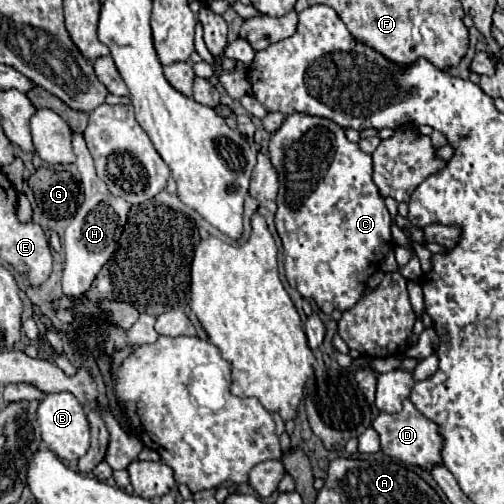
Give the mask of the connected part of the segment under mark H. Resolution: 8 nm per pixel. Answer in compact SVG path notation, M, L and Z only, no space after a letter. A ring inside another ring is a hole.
M72 134L72 146L74 146L76 166L82 176L82 188L86 198L84 198L84 204L76 210L70 226L64 232L64 252L66 252L64 264L66 266L64 266L61 283L64 295L73 297L74 300L81 300L84 292L90 288L96 278L98 270L108 262L108 258L116 250L130 206L120 196L114 196L104 184L104 180L98 178L92 164L92 156L86 148L82 134Z

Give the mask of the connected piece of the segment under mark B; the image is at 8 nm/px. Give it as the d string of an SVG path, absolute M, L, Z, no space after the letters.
M58 392L58 394L46 394L46 398L40 402L38 412L36 412L38 424L40 424L40 434L42 440L46 442L46 446L50 450L56 452L58 458L62 460L80 460L88 448L90 448L90 428L88 428L88 420L84 414L82 404L76 400L76 396L72 396L70 392Z

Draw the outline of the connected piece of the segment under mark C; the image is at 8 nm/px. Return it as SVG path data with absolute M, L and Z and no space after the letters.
M294 112L290 114L284 124L272 134L270 138L270 146L268 146L268 154L270 160L274 164L274 168L278 170L280 176L280 192L278 192L278 212L276 212L276 230L282 238L282 246L284 246L284 274L290 286L294 286L306 300L314 300L318 304L318 308L324 314L330 314L332 310L350 310L362 296L362 292L366 290L366 282L370 278L370 274L374 274L380 266L380 262L384 260L384 256L392 250L394 240L392 240L392 232L390 232L390 214L388 208L384 204L384 198L378 194L378 188L372 182L372 156L362 152L360 146L356 142L350 142L346 138L346 132L342 126L338 126L336 122L322 118L322 116L310 116L310 114L302 114L302 112Z

